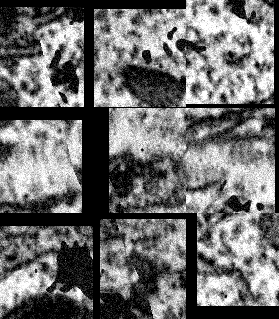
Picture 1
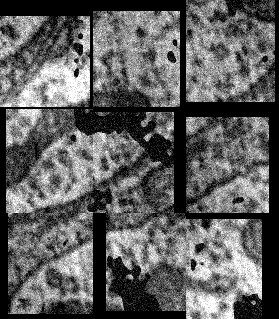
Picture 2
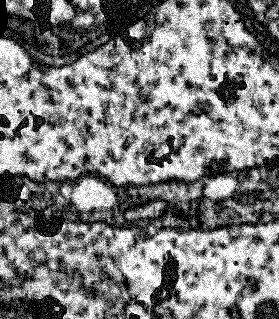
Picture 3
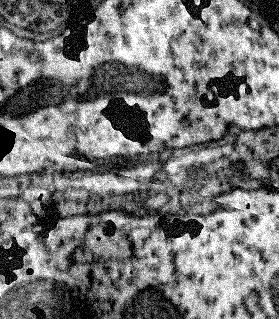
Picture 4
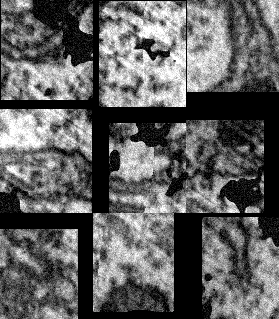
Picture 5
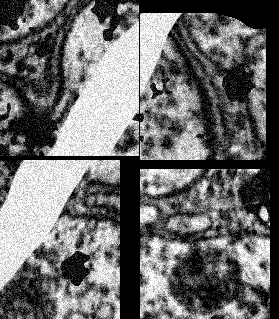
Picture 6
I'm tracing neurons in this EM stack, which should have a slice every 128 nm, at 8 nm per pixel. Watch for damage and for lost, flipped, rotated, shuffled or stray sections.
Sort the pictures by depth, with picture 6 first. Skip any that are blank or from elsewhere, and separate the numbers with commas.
6, 5, 3, 4, 2, 1

